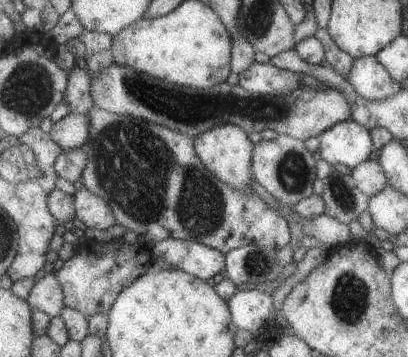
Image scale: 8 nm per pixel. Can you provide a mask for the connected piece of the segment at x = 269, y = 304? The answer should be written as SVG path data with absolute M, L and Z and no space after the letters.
M255 287L238 289L227 304L232 321L238 330L258 334L263 331L268 321L274 321L277 316L272 296Z

